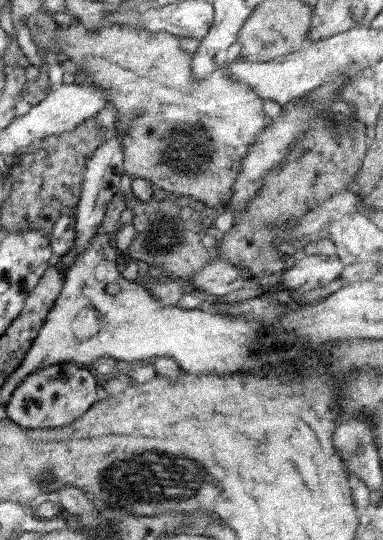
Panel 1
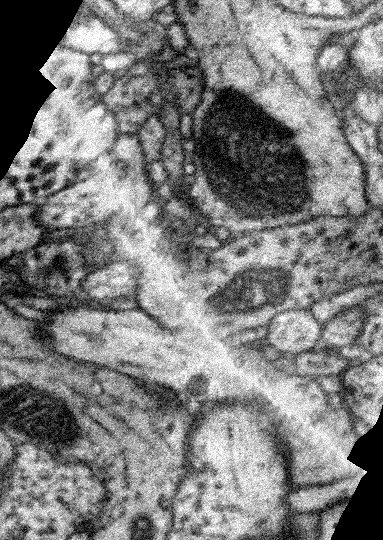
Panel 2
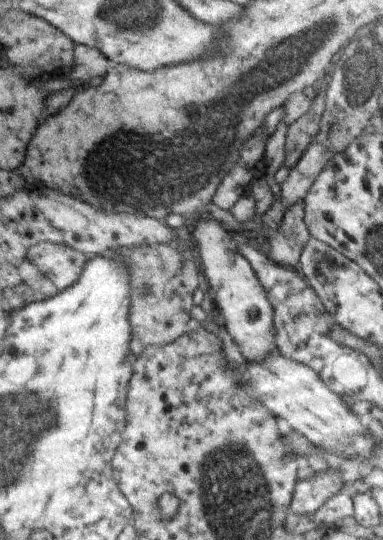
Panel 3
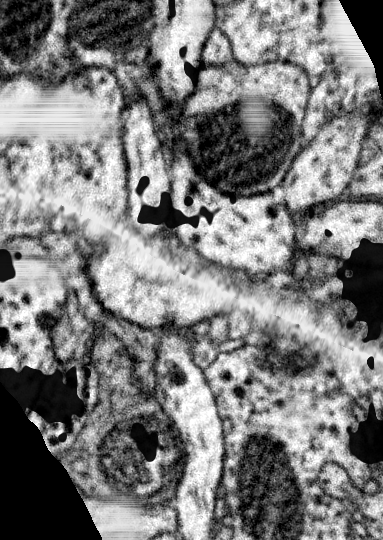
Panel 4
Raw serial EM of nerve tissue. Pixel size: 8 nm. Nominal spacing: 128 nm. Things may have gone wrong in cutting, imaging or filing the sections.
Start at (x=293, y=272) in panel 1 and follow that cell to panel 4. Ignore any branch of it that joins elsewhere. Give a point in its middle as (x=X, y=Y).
(x=326, y=166)

